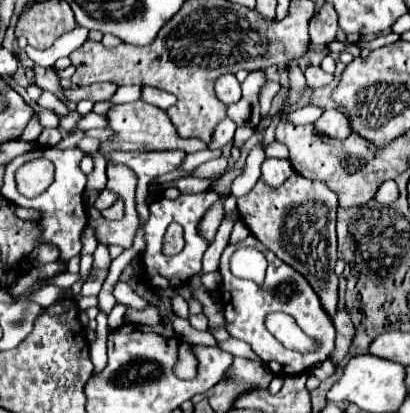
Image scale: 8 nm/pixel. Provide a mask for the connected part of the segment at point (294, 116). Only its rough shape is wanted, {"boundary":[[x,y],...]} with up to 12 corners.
{"boundary":[[299,107],[285,113],[293,125],[309,125],[323,109]]}

